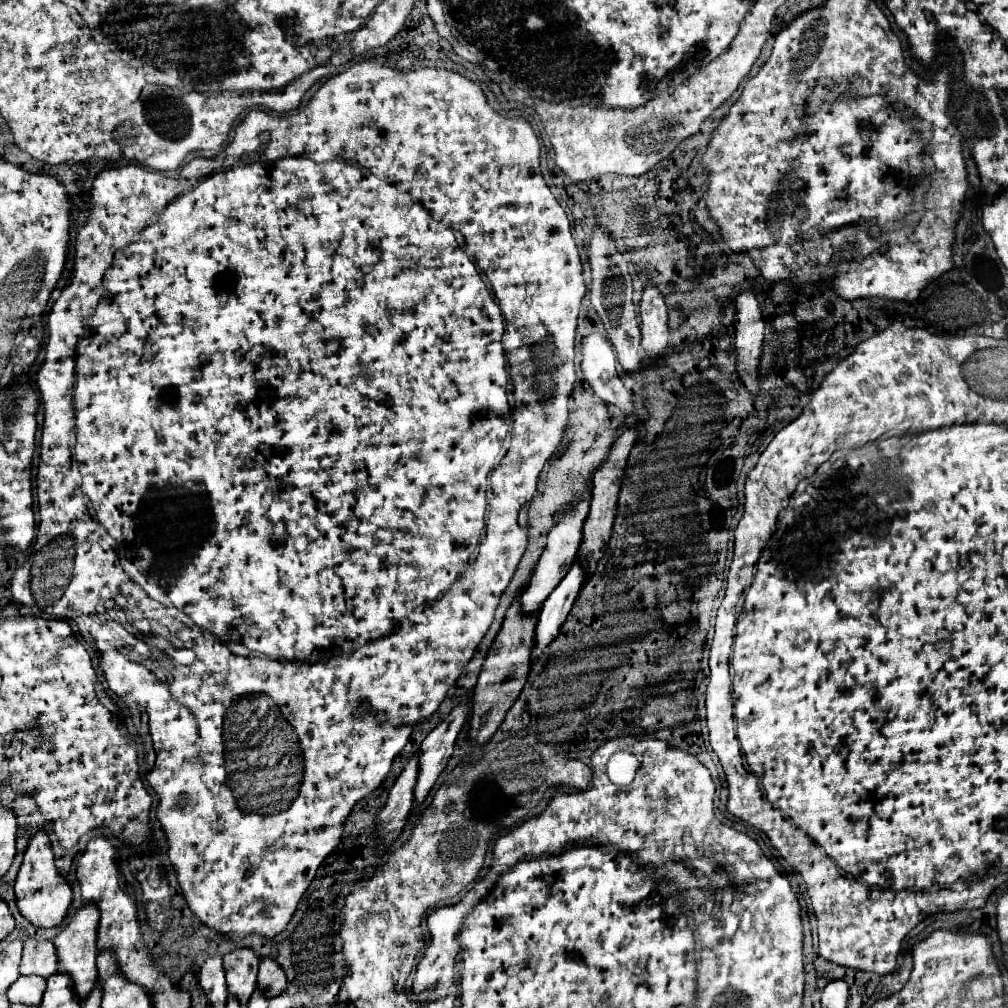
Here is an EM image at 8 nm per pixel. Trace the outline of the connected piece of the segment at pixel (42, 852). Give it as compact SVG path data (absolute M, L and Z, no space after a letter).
M37 830L29 840L29 846L23 854L23 864L19 868L17 882L15 882L15 898L17 898L19 912L31 924L41 926L41 928L51 928L51 926L61 924L63 916L67 914L73 892L71 892L69 882L59 874L55 866L55 854L53 854L53 848L45 830Z

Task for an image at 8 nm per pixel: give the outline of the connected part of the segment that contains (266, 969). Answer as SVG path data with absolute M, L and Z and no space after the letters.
M273 958L261 960L257 984L261 984L261 988L265 988L265 996L269 996L269 998L277 996L277 992L285 990L285 986L287 986L285 972L281 970L281 966Z

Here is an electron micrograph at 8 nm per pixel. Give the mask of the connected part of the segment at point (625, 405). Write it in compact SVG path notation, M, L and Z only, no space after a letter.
M597 330L587 334L581 342L581 356L581 368L593 392L601 400L619 406L623 412L631 412L631 392L619 380L617 354L609 340Z

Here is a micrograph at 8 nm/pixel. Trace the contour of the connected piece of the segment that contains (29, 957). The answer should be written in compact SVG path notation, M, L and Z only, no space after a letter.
M27 938L23 946L23 960L21 960L21 974L37 974L37 976L51 976L57 972L57 952L53 942L43 942L37 938Z

